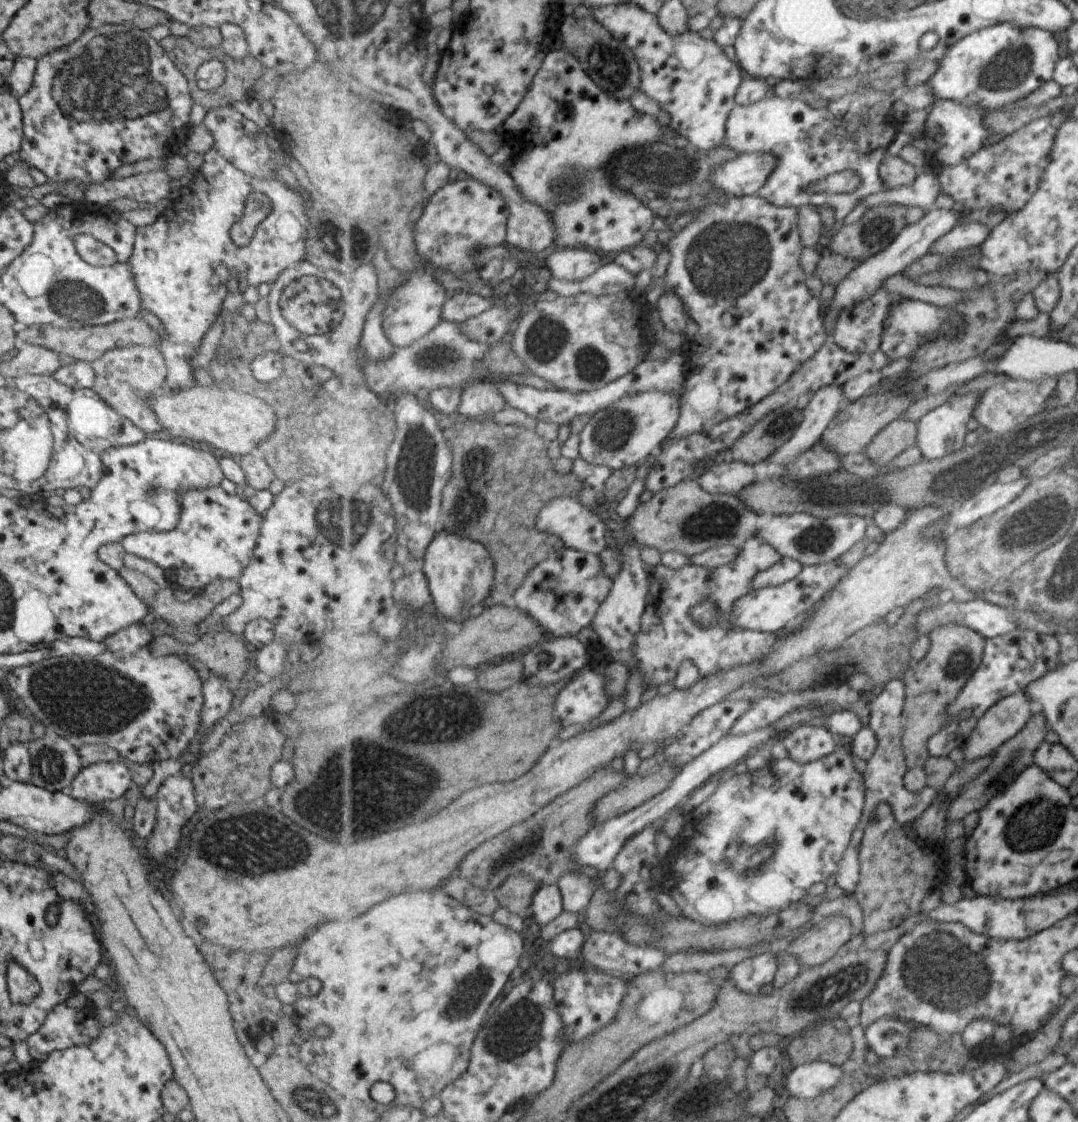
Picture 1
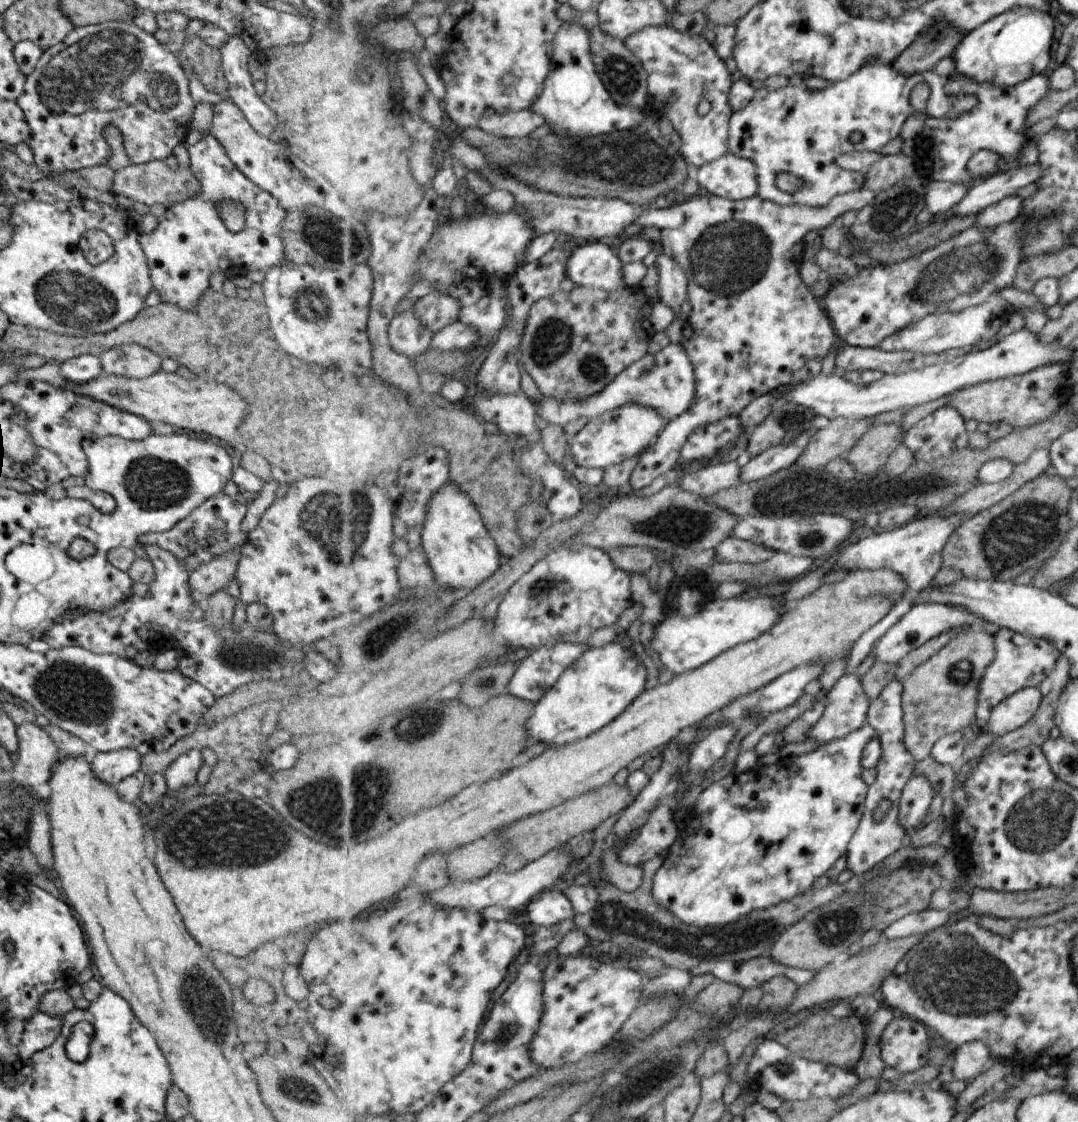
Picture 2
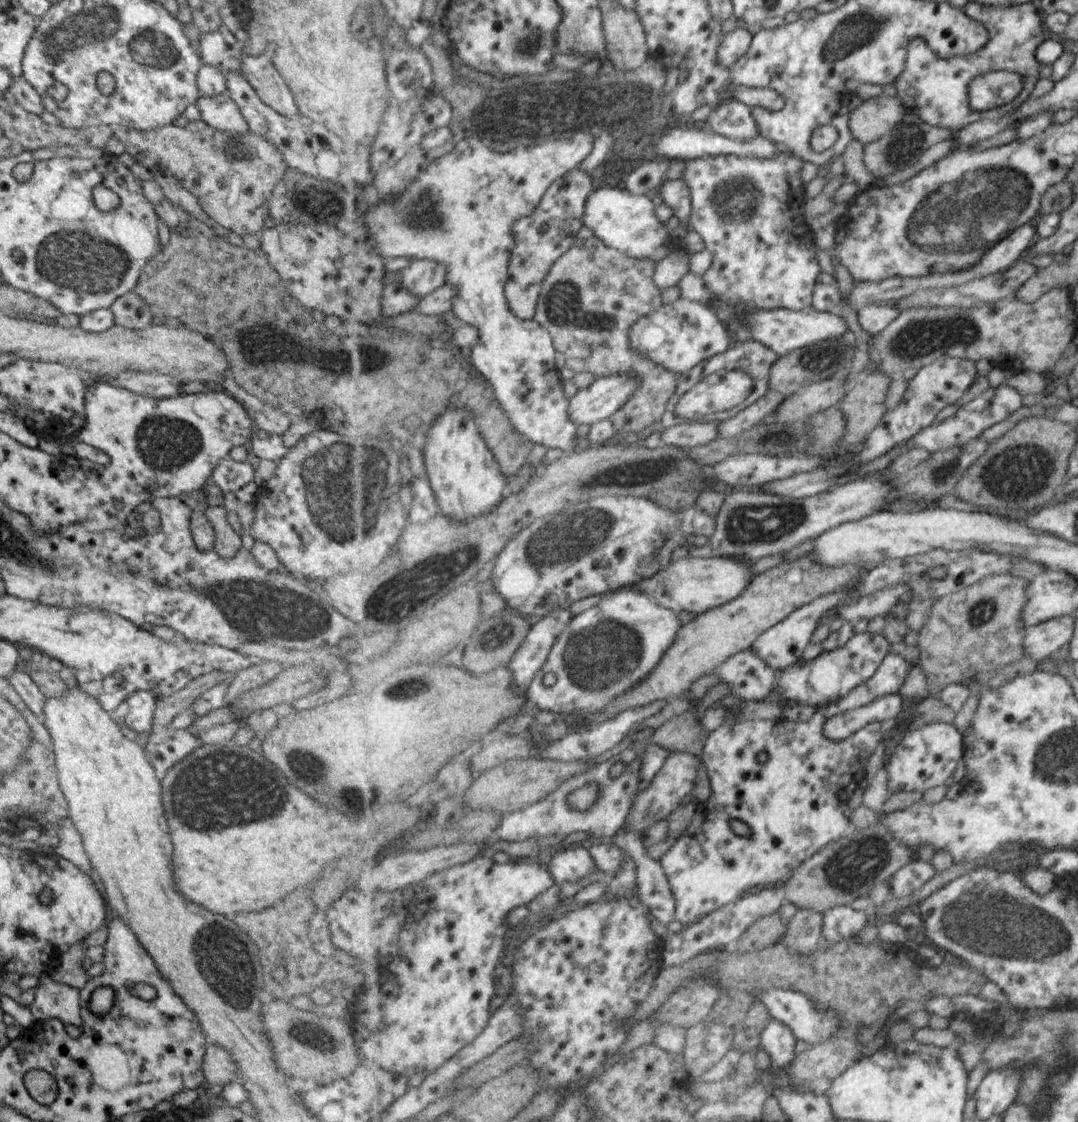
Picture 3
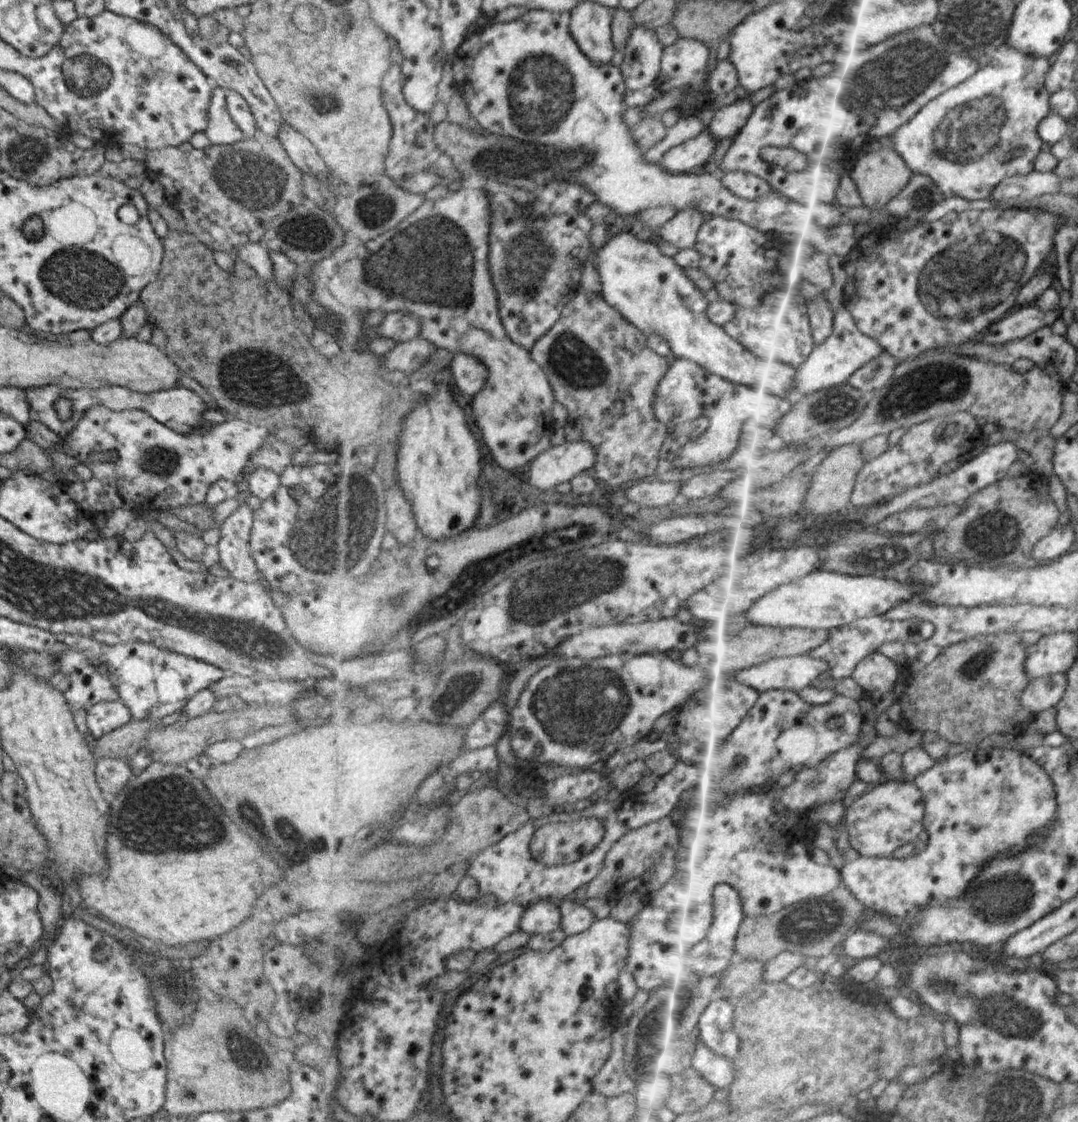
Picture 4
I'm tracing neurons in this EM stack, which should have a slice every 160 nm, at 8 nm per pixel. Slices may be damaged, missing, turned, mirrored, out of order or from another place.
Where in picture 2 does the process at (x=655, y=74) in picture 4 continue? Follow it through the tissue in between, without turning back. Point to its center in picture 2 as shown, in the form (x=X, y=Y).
(x=634, y=4)

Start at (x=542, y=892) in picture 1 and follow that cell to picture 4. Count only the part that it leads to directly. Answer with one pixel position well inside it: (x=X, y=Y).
(x=543, y=918)

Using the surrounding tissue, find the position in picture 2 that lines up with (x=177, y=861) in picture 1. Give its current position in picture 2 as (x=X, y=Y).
(x=177, y=861)

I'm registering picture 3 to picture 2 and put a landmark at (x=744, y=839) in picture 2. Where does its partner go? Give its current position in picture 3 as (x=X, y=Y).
(x=764, y=785)

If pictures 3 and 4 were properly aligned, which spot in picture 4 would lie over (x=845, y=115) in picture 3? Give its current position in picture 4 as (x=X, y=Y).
(x=853, y=172)

